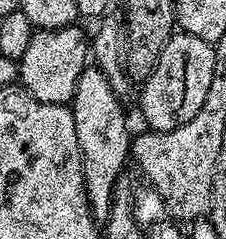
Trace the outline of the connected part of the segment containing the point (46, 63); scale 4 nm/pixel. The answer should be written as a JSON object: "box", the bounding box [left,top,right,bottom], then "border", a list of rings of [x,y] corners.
{"box":[18,25,90,104],"border":[[[80,25],[54,29],[53,31],[33,30],[26,53],[18,60],[18,83],[38,101],[71,104],[78,79],[90,63],[90,39]]]}

